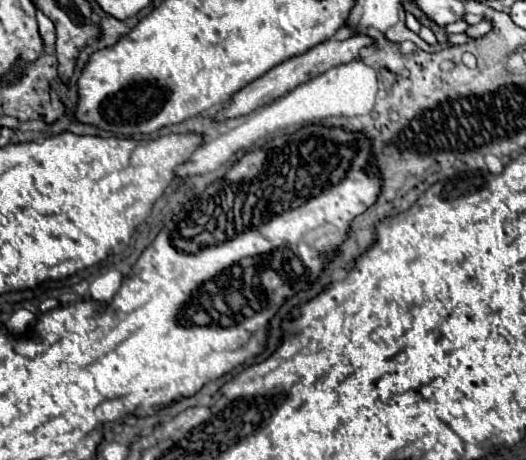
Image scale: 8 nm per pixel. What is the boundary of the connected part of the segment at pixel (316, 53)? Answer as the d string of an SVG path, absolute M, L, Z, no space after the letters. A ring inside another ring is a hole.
M356 33L344 41L336 41L336 39L330 39L330 41L324 41L316 47L312 47L310 51L306 51L304 55L298 55L298 57L292 57L280 65L276 65L274 69L270 69L268 73L264 73L262 77L258 77L256 81L248 83L244 89L240 89L234 97L232 97L232 103L224 109L220 109L216 113L216 121L222 121L222 119L230 119L230 117L240 117L240 115L248 115L250 111L290 93L290 89L296 89L298 85L310 81L310 77L316 77L320 73L324 73L326 69L332 69L334 65L342 65L342 63L350 63L354 59L358 59L358 53L362 47L370 47L374 43L372 37L368 35L362 35L362 33Z

